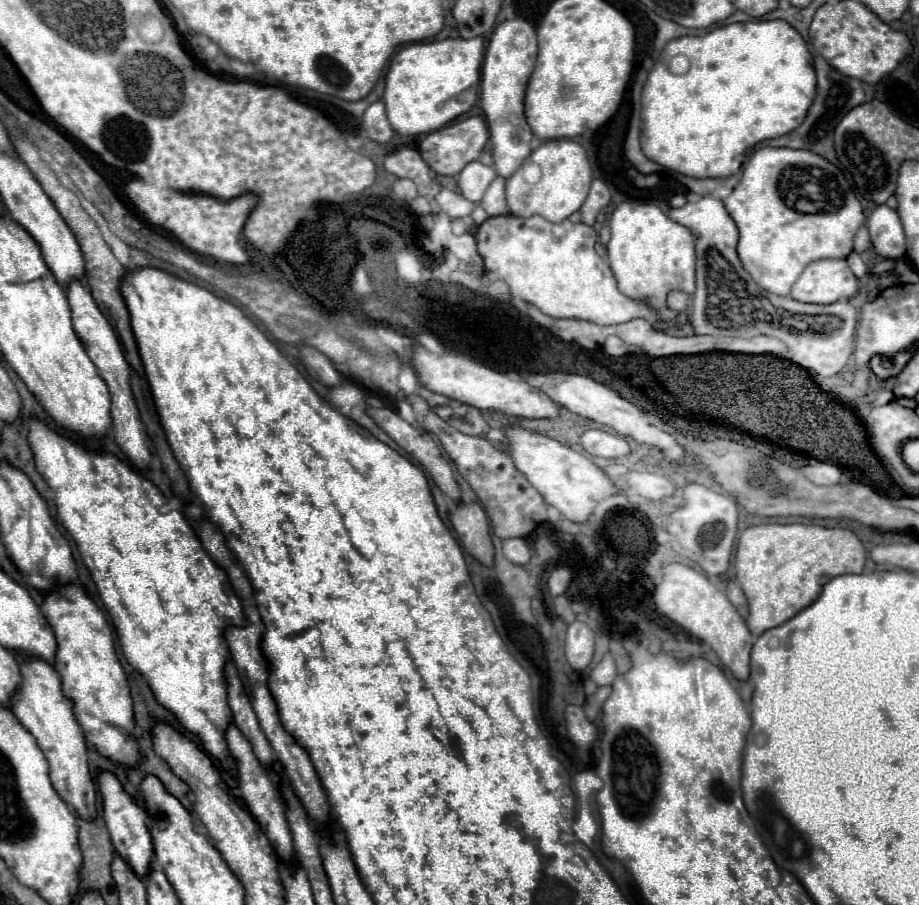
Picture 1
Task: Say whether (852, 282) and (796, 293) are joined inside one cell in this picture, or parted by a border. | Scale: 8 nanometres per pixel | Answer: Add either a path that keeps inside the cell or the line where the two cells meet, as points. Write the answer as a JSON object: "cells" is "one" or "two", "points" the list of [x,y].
{"cells":"one","points":[[821,289],[806,298]]}

